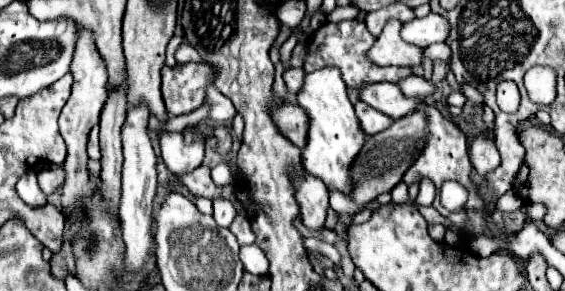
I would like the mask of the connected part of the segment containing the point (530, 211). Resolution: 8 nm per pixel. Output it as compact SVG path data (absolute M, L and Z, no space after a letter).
M534 203L530 207L522 207L522 211L526 213L526 217L530 217L532 221L542 221L542 217L546 215L546 205L540 205L540 203Z

